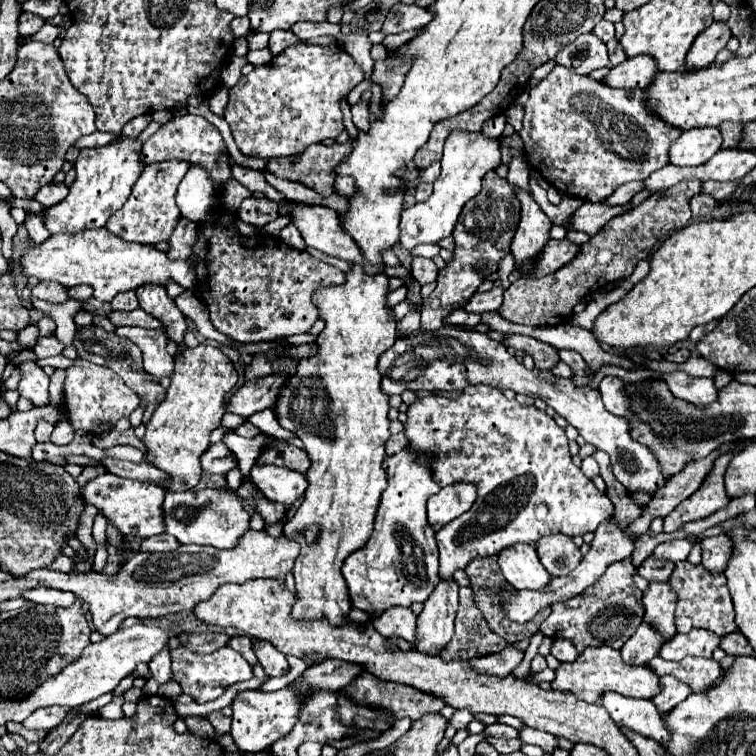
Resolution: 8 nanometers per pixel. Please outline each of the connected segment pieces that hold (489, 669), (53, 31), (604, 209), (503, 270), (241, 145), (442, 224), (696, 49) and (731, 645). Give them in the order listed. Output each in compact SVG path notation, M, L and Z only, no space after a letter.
M508 645L500 653L494 653L494 655L488 655L488 657L478 657L478 659L472 659L470 663L472 663L474 669L480 669L482 673L504 677L520 665L522 657L524 657L524 651L520 651L514 645Z
M46 23L40 31L38 31L38 35L34 35L34 37L30 37L28 41L42 41L42 43L54 43L54 39L58 37L58 27L56 25L50 25L50 23Z
M584 203L572 217L572 231L584 231L588 235L596 235L610 219L630 211L634 205L626 203L626 205L606 205L606 203Z
M506 255L500 263L500 269L498 269L498 275L500 275L500 283L502 283L502 289L508 289L510 287L510 281L508 281L508 275L512 273L514 269L514 257L512 255Z
M296 43L288 47L282 55L272 57L264 65L256 65L248 75L242 75L240 81L228 91L228 105L224 109L224 119L232 129L238 149L248 157L290 157L304 153L306 147L320 143L326 137L336 139L344 131L340 101L364 79L362 69L340 45L312 45Z
M452 131L444 145L442 173L434 183L434 193L428 201L416 203L404 209L400 215L400 243L404 249L414 249L422 243L438 243L440 239L452 235L458 215L466 201L476 197L482 189L482 179L488 171L500 167L500 141L490 139L484 133Z
M712 23L706 31L702 31L694 45L690 47L690 53L686 55L686 65L684 71L694 71L702 69L710 63L714 63L718 51L728 43L730 39L730 29L726 23Z
M738 631L722 637L720 647L722 647L728 655L752 655L750 643L748 643L746 637L744 637L742 633L738 633Z

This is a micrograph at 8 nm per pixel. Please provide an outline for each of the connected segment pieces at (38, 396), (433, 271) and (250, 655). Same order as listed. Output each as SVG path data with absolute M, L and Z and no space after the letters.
M22 363L18 369L22 371L22 381L18 385L20 395L26 397L28 401L32 401L34 407L50 405L46 373L36 363Z
M414 257L412 261L412 277L414 281L418 281L420 285L432 283L438 277L438 267L434 265L432 259L424 259L424 257Z
M234 635L234 637L230 637L228 647L232 647L236 653L240 653L250 665L256 665L258 659L256 659L256 655L252 651L252 641L246 635Z

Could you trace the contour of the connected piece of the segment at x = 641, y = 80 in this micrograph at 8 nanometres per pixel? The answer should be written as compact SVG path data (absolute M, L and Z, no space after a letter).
M638 55L612 67L604 83L620 89L636 89L636 87L646 89L654 81L656 73L658 73L658 65L654 65L654 57Z

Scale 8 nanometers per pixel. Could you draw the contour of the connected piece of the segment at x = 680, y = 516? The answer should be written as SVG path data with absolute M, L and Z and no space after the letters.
M724 453L716 459L714 463L714 469L710 471L710 475L706 477L706 481L702 483L702 487L692 495L688 497L686 501L682 501L666 519L664 519L664 533L674 533L676 529L680 529L684 523L690 523L690 521L698 521L698 519L704 519L708 517L710 513L722 509L728 505L728 497L726 497L726 491L724 491L724 483L722 483L722 477L724 477L724 471L726 471L726 465L728 461L734 457L736 453Z

